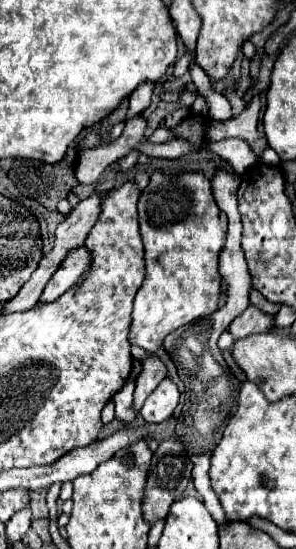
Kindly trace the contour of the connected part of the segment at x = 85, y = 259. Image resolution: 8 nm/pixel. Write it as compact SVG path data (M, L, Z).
M79 245L79 249L67 251L67 257L63 259L59 269L47 283L39 301L41 303L55 301L61 293L71 289L71 285L75 285L79 279L83 279L83 273L87 273L87 265L91 265L91 249L87 249L85 245Z

